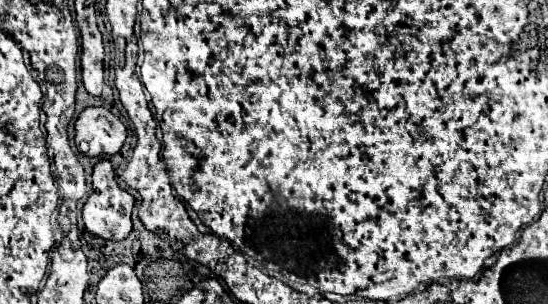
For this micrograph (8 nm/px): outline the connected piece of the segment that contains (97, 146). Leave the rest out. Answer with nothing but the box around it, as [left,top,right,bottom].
[75,106,125,158]

